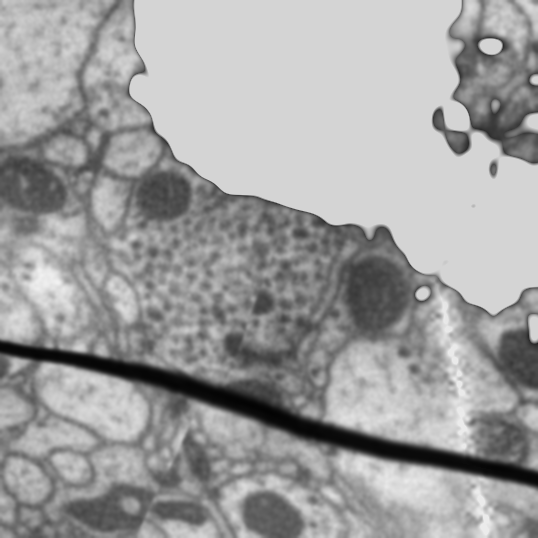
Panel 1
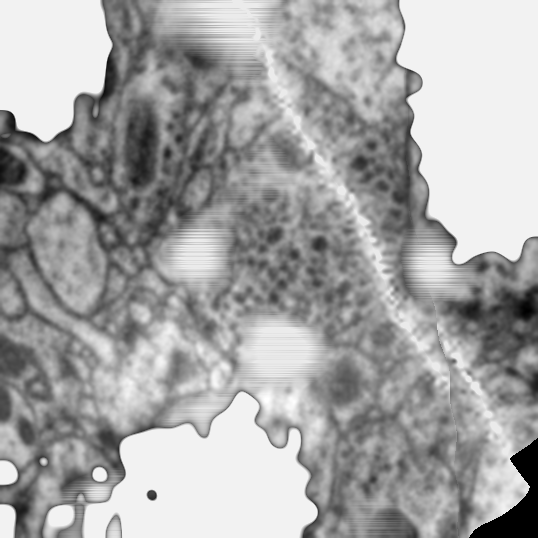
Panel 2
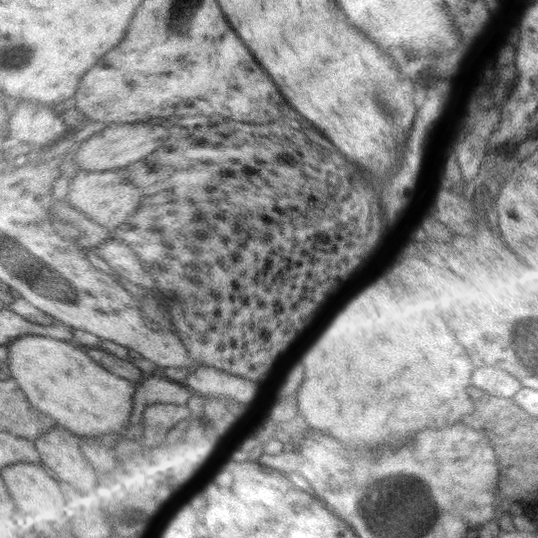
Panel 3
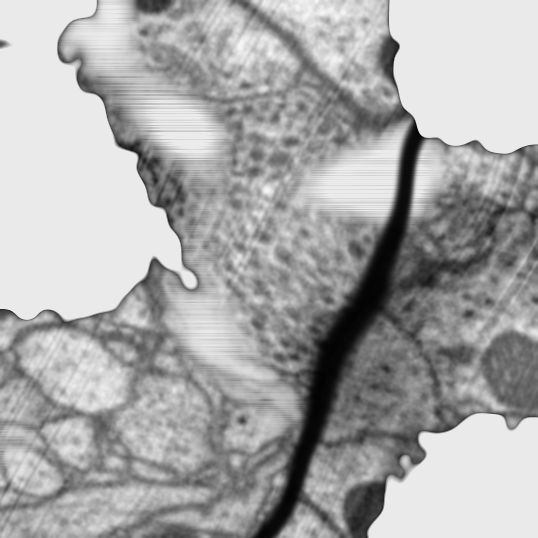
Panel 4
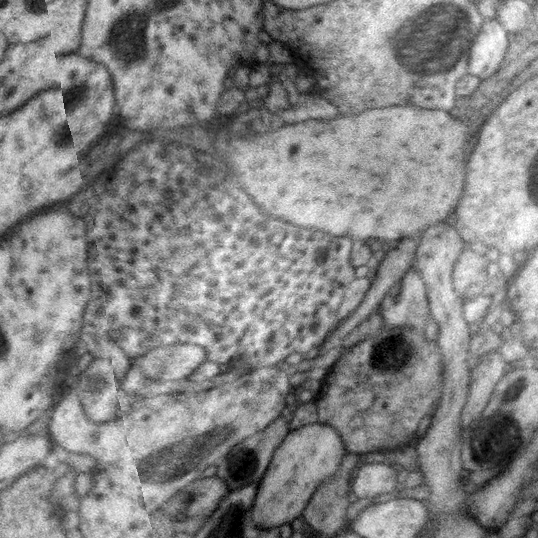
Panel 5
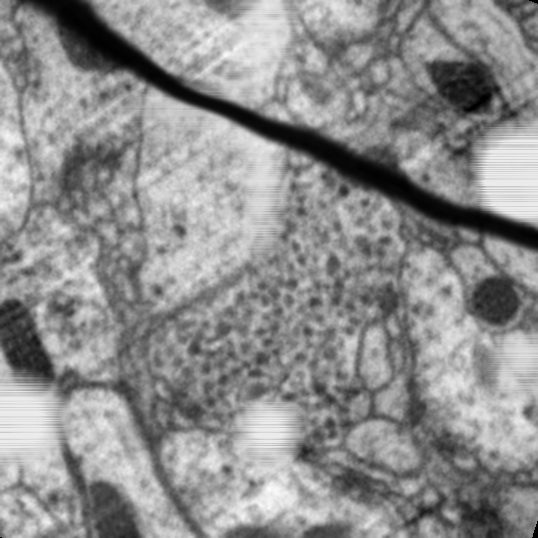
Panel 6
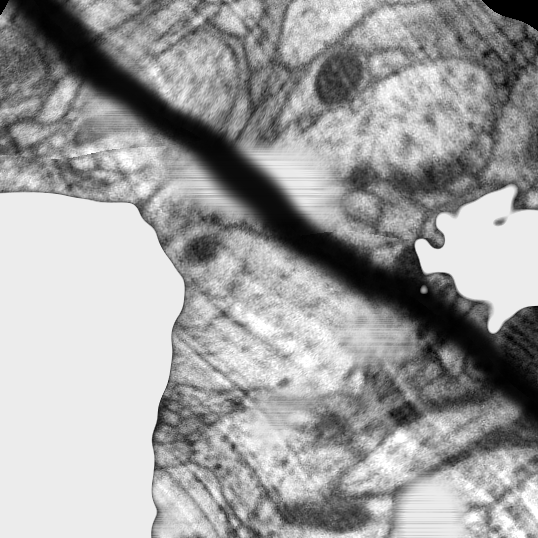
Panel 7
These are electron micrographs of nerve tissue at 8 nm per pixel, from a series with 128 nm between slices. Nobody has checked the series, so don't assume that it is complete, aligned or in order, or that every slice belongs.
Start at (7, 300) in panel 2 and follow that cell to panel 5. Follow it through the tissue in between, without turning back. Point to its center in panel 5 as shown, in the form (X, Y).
(373, 478)

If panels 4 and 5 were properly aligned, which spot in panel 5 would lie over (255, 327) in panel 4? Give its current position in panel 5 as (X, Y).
(304, 287)

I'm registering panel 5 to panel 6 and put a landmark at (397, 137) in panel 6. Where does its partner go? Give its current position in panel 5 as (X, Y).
(445, 372)

